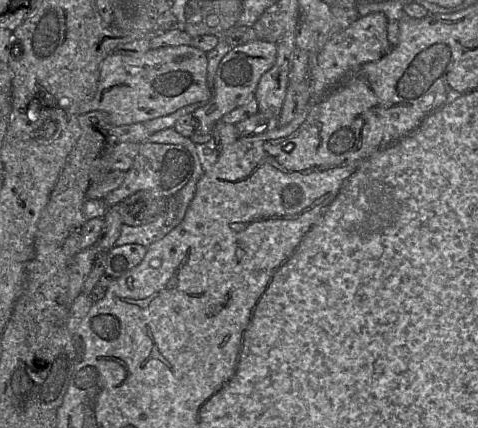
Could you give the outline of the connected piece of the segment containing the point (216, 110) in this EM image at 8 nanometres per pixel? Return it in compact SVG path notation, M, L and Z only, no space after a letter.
M259 38L231 48L218 64L210 100L191 114L194 117L194 133L212 135L213 127L225 114L253 98L261 76L274 65L276 56L275 44Z

